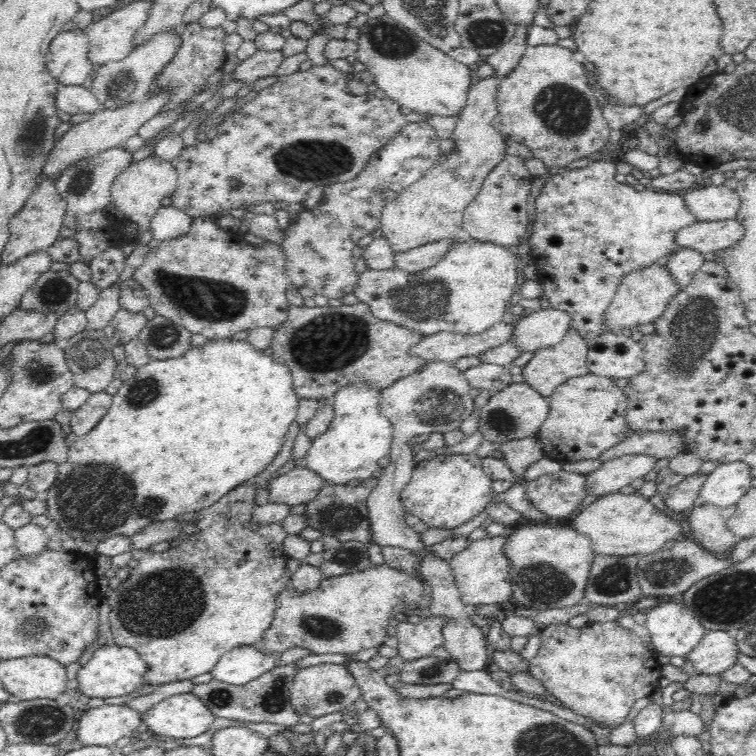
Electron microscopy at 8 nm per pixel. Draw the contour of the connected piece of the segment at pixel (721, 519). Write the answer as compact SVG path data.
M710 503L695 505L687 521L687 534L706 550L727 555L738 541L728 529L728 519L736 512L736 505L718 507Z

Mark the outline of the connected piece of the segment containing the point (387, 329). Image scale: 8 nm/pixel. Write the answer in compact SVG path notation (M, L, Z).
M307 302L304 306L289 306L286 322L278 329L274 329L271 340L272 358L278 364L288 366L293 377L294 390L298 398L313 398L331 400L334 393L344 385L358 381L366 381L382 391L393 382L407 378L420 371L428 362L410 355L408 350L420 342L424 336L394 322L382 321L372 314L368 305L358 302L353 305L342 304L338 307L317 306Z

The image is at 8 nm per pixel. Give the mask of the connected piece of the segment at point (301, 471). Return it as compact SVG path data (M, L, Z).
M293 466L274 474L268 481L270 503L307 504L330 482L314 470L304 466Z

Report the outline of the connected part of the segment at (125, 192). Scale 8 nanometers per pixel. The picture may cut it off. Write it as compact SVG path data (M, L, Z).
M155 155L141 162L132 163L125 172L116 177L112 185L112 206L123 212L124 216L130 218L133 223L136 223L142 234L149 230L152 217L162 207L162 200L173 196L178 177L178 172L171 162L162 161Z

